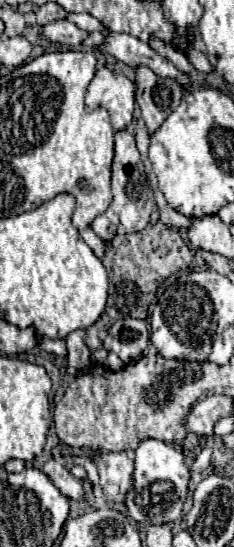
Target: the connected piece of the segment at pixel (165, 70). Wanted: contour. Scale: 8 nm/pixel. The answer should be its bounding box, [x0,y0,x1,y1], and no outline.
[104,28,190,88]

